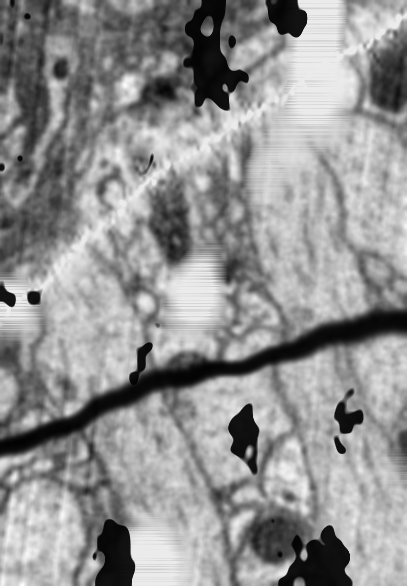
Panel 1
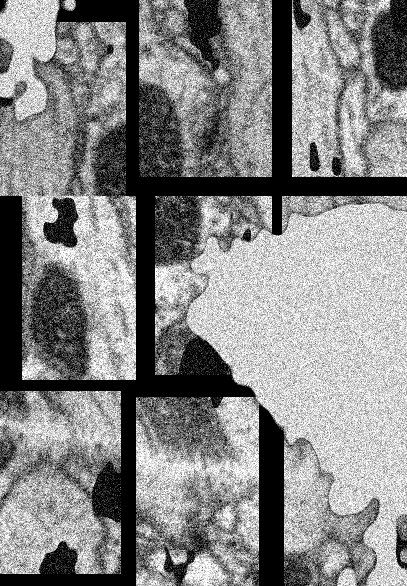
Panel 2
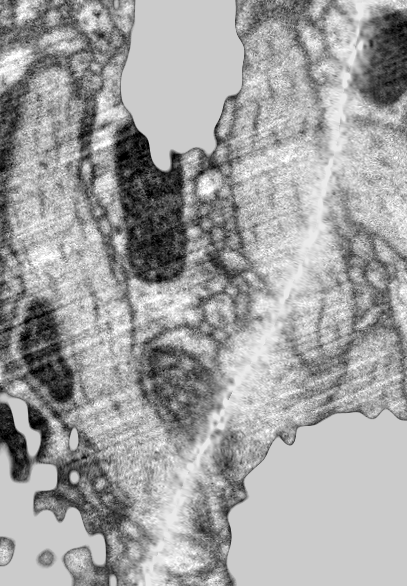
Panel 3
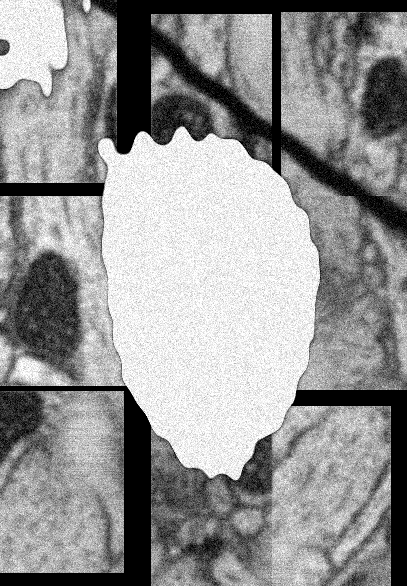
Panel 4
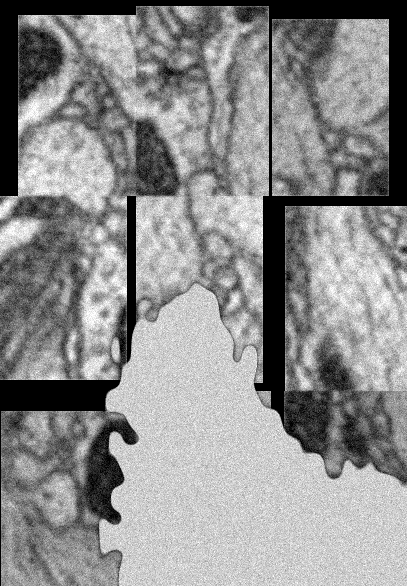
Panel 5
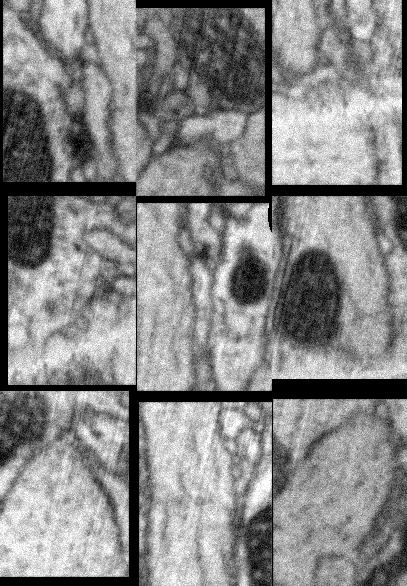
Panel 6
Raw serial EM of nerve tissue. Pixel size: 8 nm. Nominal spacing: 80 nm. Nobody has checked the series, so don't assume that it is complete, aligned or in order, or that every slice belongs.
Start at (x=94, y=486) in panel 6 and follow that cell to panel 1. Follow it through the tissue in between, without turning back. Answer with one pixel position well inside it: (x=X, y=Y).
(x=26, y=581)

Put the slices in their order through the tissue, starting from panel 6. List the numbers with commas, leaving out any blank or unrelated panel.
6, 4, 2, 3, 5, 1

